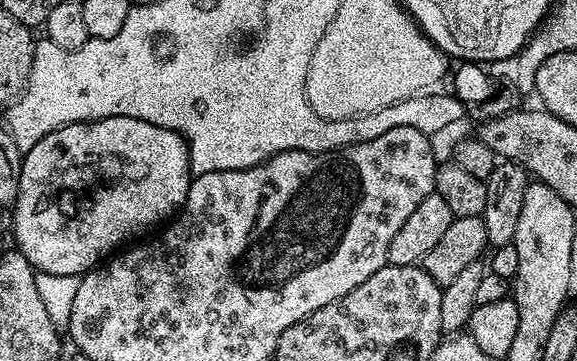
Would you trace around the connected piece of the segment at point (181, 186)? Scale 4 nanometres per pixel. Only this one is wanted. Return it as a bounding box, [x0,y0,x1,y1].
[20,116,191,277]

